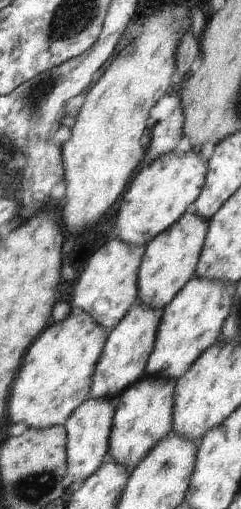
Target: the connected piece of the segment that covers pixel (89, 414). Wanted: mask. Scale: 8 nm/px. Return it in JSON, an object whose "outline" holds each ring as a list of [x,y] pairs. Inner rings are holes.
{"outline":[[[90,398],[84,401],[66,421],[67,457],[69,473],[78,481],[86,481],[110,457],[111,432],[116,424],[115,401],[111,399]]]}

